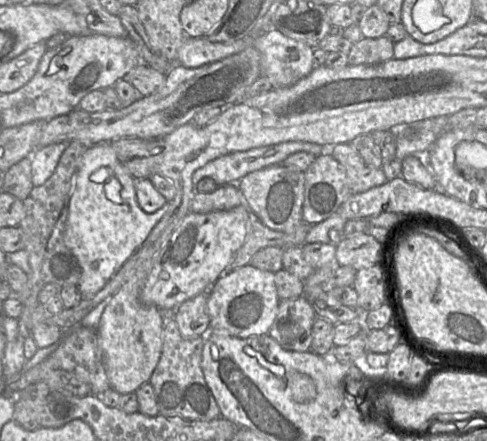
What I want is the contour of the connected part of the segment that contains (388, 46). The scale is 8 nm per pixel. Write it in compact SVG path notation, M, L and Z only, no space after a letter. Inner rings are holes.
M386 36L379 38L363 37L353 43L348 54L348 65L370 65L386 62L394 57L394 43Z

